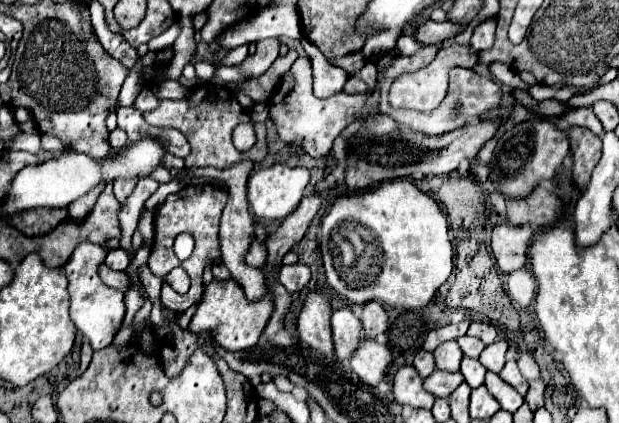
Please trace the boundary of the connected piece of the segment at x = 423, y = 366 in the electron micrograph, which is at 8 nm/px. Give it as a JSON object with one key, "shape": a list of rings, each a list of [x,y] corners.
{"shape":[[[419,350],[419,352],[415,354],[413,366],[417,368],[417,372],[419,372],[419,376],[421,376],[421,378],[427,378],[427,376],[435,370],[435,356],[433,356],[433,352]]]}

